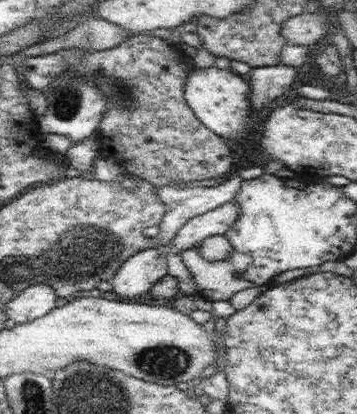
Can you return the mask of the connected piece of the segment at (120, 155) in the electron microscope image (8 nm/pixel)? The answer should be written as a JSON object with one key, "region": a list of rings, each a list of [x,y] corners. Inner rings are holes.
{"region":[[[145,32],[131,36],[123,41],[123,45],[97,51],[81,48],[67,48],[52,54],[27,57],[23,63],[23,72],[27,83],[42,93],[51,85],[56,77],[71,73],[95,84],[108,99],[108,108],[96,131],[100,139],[101,154],[107,155],[119,165],[126,168],[125,175],[143,178],[155,188],[164,185],[179,186],[179,183],[213,179],[223,176],[233,165],[233,150],[225,144],[220,135],[213,133],[193,113],[184,98],[184,87],[191,71],[195,71],[194,59],[182,52],[179,45],[166,39]]]}

